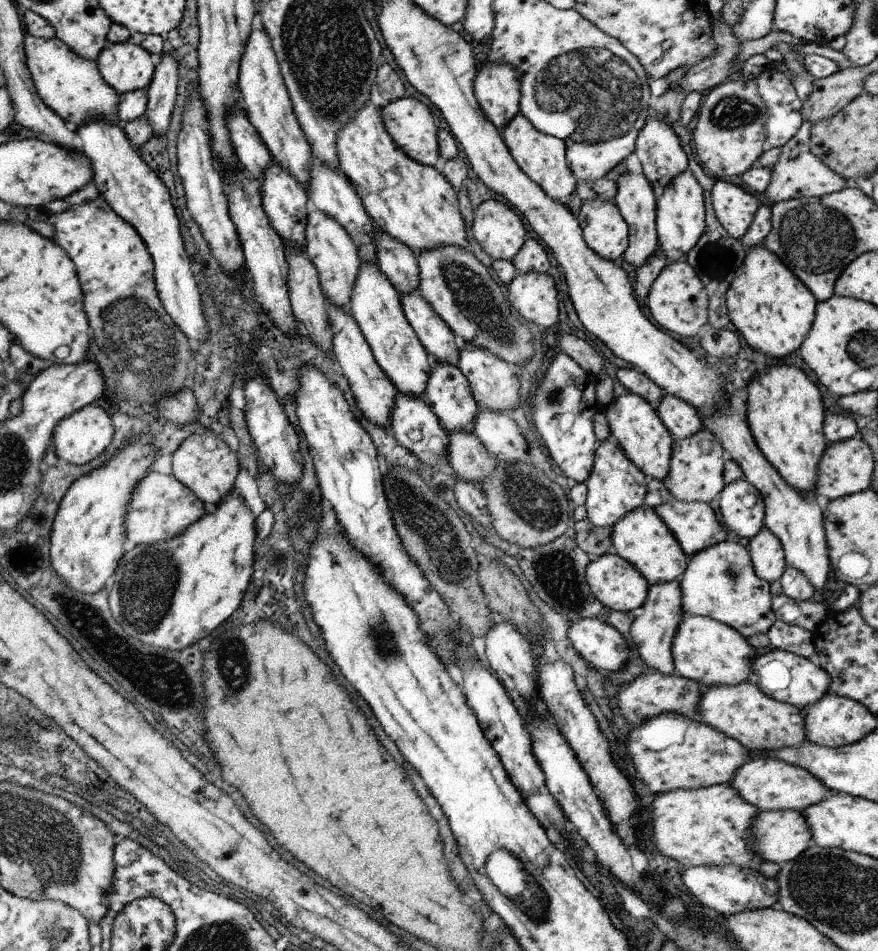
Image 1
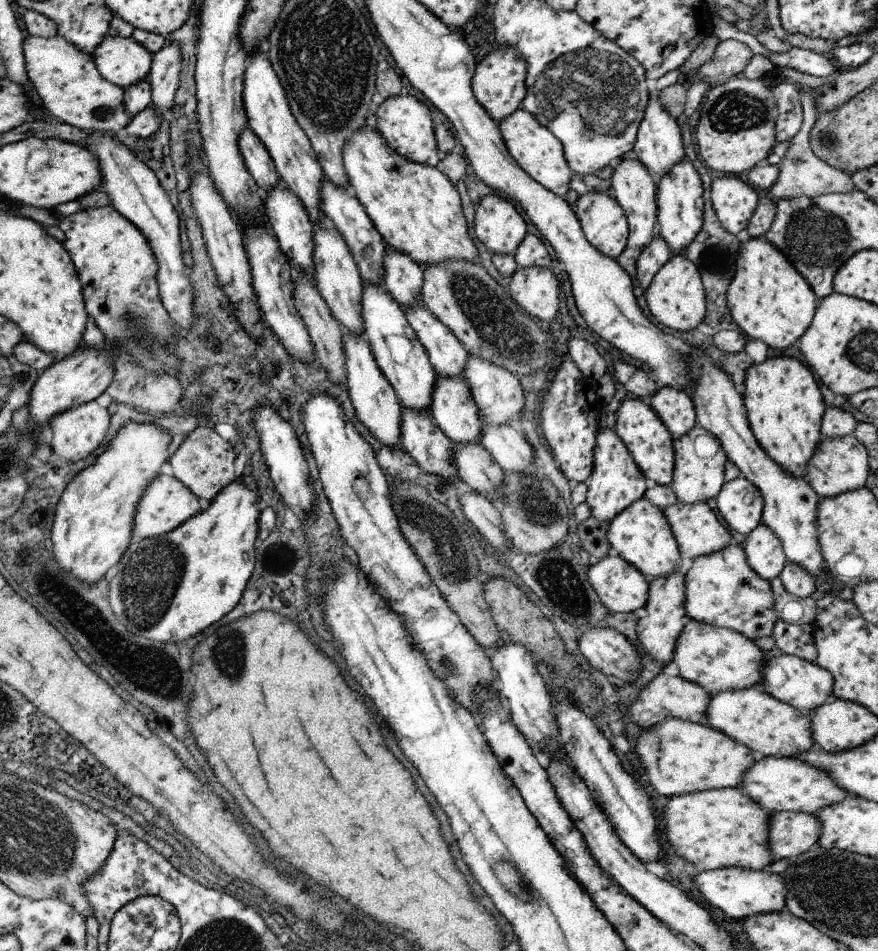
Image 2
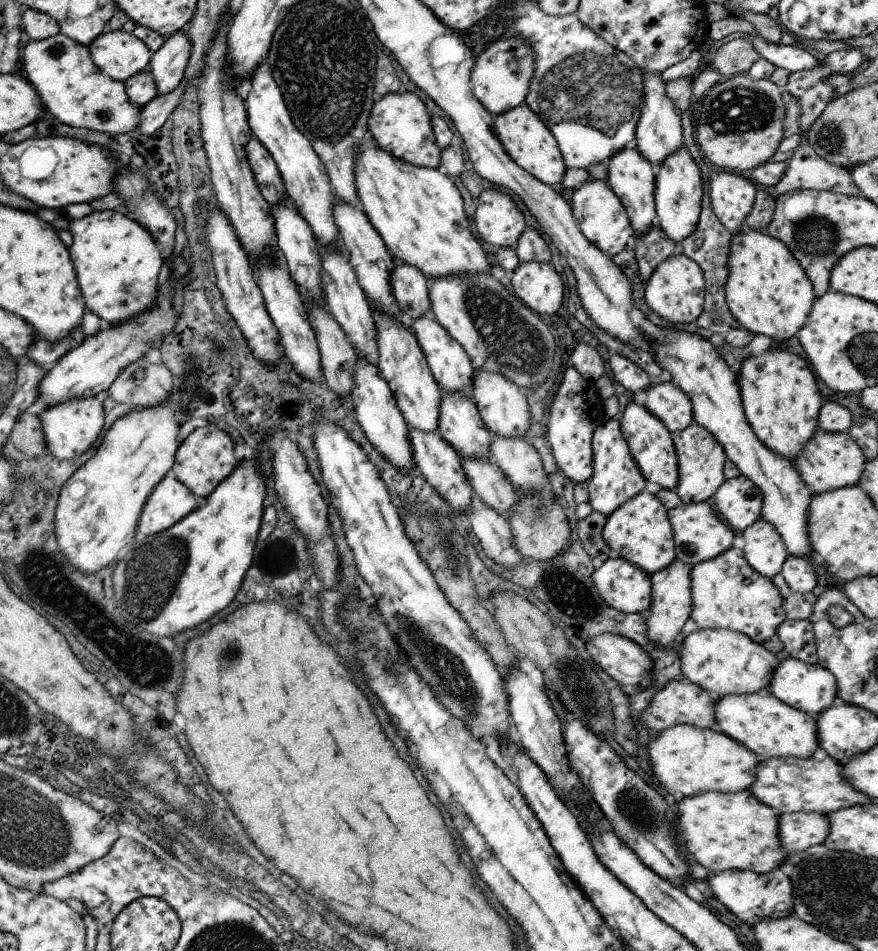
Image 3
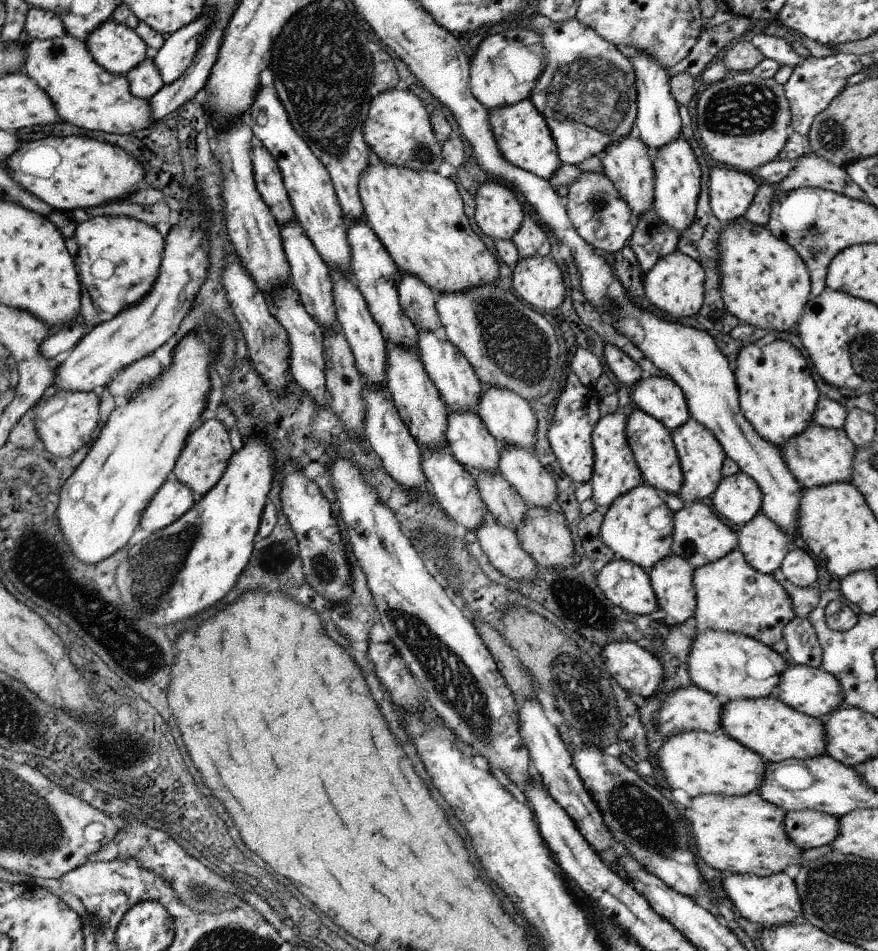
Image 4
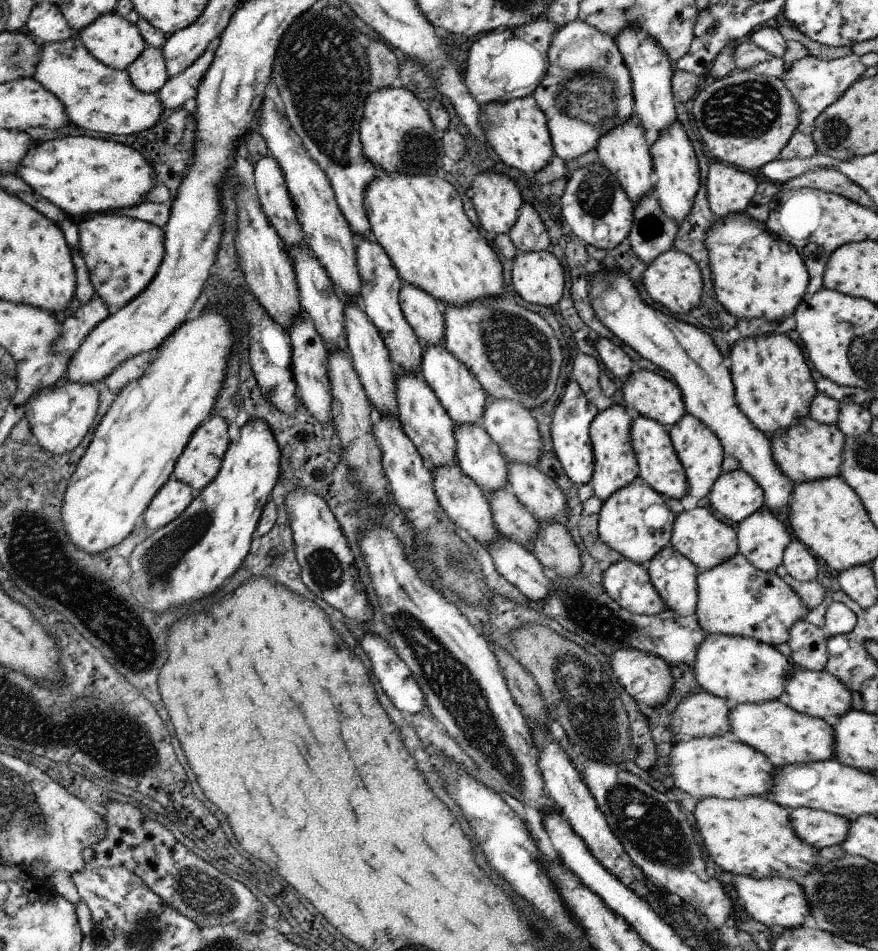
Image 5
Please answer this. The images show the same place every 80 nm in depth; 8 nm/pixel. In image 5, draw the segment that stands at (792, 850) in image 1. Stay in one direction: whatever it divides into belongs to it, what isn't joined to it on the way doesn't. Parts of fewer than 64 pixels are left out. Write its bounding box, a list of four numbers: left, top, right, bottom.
[790,807,850,849]

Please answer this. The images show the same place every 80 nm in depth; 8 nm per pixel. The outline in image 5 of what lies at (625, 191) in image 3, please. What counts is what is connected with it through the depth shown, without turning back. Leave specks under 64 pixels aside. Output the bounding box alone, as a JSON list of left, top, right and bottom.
[595,118,654,204]

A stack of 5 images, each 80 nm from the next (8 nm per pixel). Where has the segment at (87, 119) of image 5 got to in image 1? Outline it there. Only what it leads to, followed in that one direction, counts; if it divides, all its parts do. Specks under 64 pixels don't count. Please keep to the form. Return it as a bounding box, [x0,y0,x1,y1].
[27,36,122,128]

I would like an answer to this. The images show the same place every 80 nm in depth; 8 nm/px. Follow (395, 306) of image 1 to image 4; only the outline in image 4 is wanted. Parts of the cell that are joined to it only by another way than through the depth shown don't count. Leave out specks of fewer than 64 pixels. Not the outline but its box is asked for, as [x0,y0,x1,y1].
[386,343,449,451]

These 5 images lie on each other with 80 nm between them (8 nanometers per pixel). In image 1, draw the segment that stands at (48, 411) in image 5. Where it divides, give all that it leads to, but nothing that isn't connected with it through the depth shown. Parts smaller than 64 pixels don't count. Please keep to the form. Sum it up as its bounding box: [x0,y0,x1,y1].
[52,404,114,465]

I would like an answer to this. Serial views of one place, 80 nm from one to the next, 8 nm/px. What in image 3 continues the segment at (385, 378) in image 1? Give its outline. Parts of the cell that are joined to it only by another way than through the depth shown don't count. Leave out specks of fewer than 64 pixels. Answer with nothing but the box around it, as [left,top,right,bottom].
[351,359,415,471]

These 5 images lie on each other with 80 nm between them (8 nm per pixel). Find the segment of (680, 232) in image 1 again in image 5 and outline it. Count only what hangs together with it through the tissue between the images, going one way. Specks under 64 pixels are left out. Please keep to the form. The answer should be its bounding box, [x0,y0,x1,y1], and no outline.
[649,120,700,226]

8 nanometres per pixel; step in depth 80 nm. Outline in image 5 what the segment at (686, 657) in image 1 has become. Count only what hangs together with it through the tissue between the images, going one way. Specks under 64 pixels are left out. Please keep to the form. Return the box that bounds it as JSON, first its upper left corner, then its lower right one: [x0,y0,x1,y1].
[695,635,796,706]

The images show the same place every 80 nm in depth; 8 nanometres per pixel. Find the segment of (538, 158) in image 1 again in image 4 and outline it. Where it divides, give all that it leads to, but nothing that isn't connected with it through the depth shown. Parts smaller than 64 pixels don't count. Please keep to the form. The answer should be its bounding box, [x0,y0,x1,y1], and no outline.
[488,98,562,181]

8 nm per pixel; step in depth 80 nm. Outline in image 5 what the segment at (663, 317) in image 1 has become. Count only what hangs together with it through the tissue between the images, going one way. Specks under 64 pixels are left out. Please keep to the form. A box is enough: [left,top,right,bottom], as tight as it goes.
[643,247,704,314]

